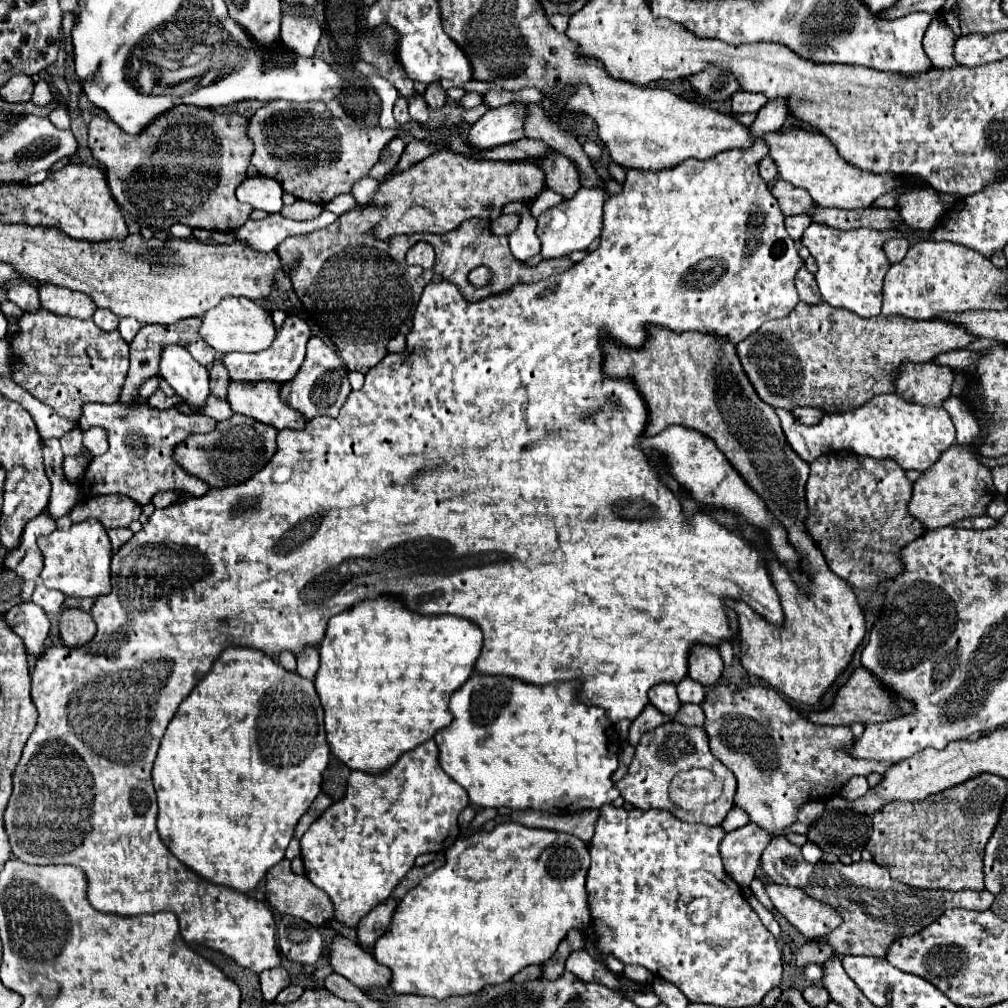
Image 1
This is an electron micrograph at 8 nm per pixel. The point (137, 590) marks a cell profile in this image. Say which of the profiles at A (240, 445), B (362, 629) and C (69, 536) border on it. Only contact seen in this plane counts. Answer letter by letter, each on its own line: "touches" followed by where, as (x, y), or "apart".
A: touches (256, 473)
B: touches (415, 613)
C: touches (110, 578)

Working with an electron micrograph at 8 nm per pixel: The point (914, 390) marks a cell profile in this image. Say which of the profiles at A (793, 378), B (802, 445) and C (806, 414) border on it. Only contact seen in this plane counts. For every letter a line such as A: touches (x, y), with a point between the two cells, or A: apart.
A: touches (900, 367)
B: touches (917, 402)
C: apart

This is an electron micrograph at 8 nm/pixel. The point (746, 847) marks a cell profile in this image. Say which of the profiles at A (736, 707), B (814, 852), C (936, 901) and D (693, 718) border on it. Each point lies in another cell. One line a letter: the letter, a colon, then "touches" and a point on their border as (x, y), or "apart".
A: touches (761, 827)
B: apart
C: touches (763, 850)
D: apart

